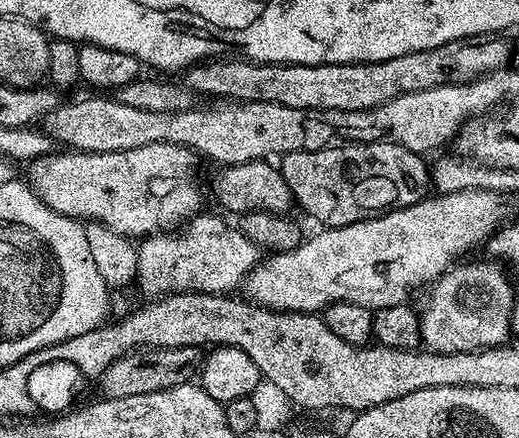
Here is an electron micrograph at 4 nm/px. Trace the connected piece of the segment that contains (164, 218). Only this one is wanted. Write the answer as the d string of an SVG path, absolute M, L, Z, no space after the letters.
M157 142L156 144L144 144L144 148L128 148L124 152L104 152L103 154L83 154L81 152L62 152L66 154L58 154L59 152L51 152L49 154L45 154L42 158L37 158L32 162L32 168L34 171L31 172L30 178L28 177L29 185L32 187L35 194L37 194L38 199L42 201L44 204L48 204L48 208L52 208L56 212L60 212L64 216L68 216L69 218L76 218L79 220L89 220L91 222L99 222L100 224L104 224L108 228L112 228L116 232L120 232L125 238L131 240L145 240L150 237L151 234L161 234L163 232L173 232L183 224L190 221L190 219L195 218L196 215L203 213L204 206L202 206L202 186L198 183L198 162L200 163L199 155L195 154L193 150L189 150L187 146L181 146L180 144L168 144L167 142Z

